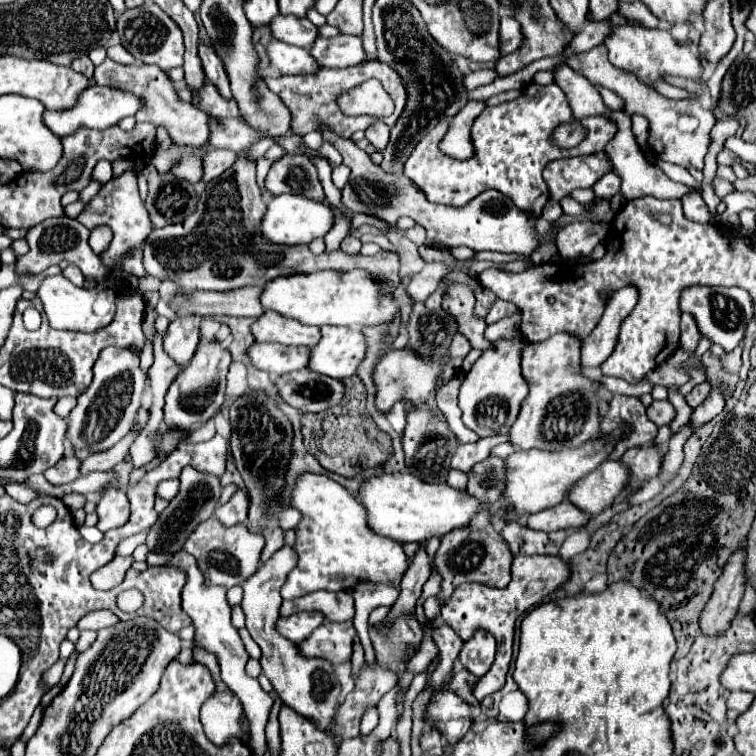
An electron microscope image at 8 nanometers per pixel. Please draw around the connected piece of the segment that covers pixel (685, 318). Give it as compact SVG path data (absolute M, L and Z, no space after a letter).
M681 314L681 346L685 350L695 350L699 338L701 334L695 326L695 318L691 318L691 314Z

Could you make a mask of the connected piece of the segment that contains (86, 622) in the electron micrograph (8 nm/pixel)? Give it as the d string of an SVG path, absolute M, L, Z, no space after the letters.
M99 610L99 612L89 612L87 616L83 616L77 622L77 628L79 630L101 630L101 628L113 626L117 622L119 622L119 618L111 610Z

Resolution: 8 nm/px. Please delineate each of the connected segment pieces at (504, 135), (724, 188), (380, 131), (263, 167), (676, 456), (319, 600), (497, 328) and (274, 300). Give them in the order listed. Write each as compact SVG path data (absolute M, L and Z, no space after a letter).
M531 82L523 88L523 94L519 98L497 106L485 106L485 110L477 116L471 128L475 154L469 160L453 160L441 154L437 144L445 136L449 124L439 122L431 130L431 134L415 146L403 170L405 176L409 176L427 194L431 202L463 206L469 200L473 200L479 192L493 188L509 196L511 202L519 204L519 210L540 216L543 206L549 200L549 190L541 176L543 168L559 158L601 152L615 134L615 124L611 120L603 116L589 116L585 118L585 128L587 128L585 140L575 148L559 148L557 144L553 144L551 134L555 132L555 126L573 120L575 118L569 108L569 102L557 84L541 86Z
M715 176L715 178L713 178L713 190L715 190L715 194L717 194L719 198L723 198L723 196L727 196L729 192L733 192L733 186L731 186L731 182Z
M375 120L373 124L367 126L365 136L367 136L367 140L369 140L373 146L377 146L377 148L385 148L387 142L389 142L389 126L383 124L381 120Z
M262 157L256 161L256 179L257 183L262 191L263 198L265 200L271 200L273 196L271 194L267 194L267 188L265 188L265 178L268 174L268 171L272 165L272 162Z
M687 422L675 436L671 436L671 440L669 440L669 452L665 454L663 470L661 470L663 482L669 482L677 474L677 470L679 470L679 466L683 462L683 444L685 444L685 440L689 436L691 436L691 422Z
M313 592L313 594L305 594L303 598L283 600L279 614L291 616L303 610L319 610L323 612L325 620L331 620L331 622L345 622L355 616L353 596L347 592L337 592L337 594L335 592Z
M517 310L513 316L507 316L491 326L487 326L485 330L485 338L487 340L499 340L499 338L509 338L513 334L519 334L519 328L521 328L521 310Z
M321 270L315 274L293 274L279 276L267 282L261 304L267 310L277 310L287 318L295 318L309 326L349 326L349 328L365 328L365 326L381 326L391 324L399 314L399 306L393 294L383 294L379 284L365 270L351 272L335 272Z

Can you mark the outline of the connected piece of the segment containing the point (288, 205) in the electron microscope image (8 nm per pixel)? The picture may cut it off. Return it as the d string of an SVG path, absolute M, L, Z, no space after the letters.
M281 194L269 202L261 232L275 244L311 244L315 238L323 238L331 230L333 222L335 214L327 202L315 202L301 194Z

